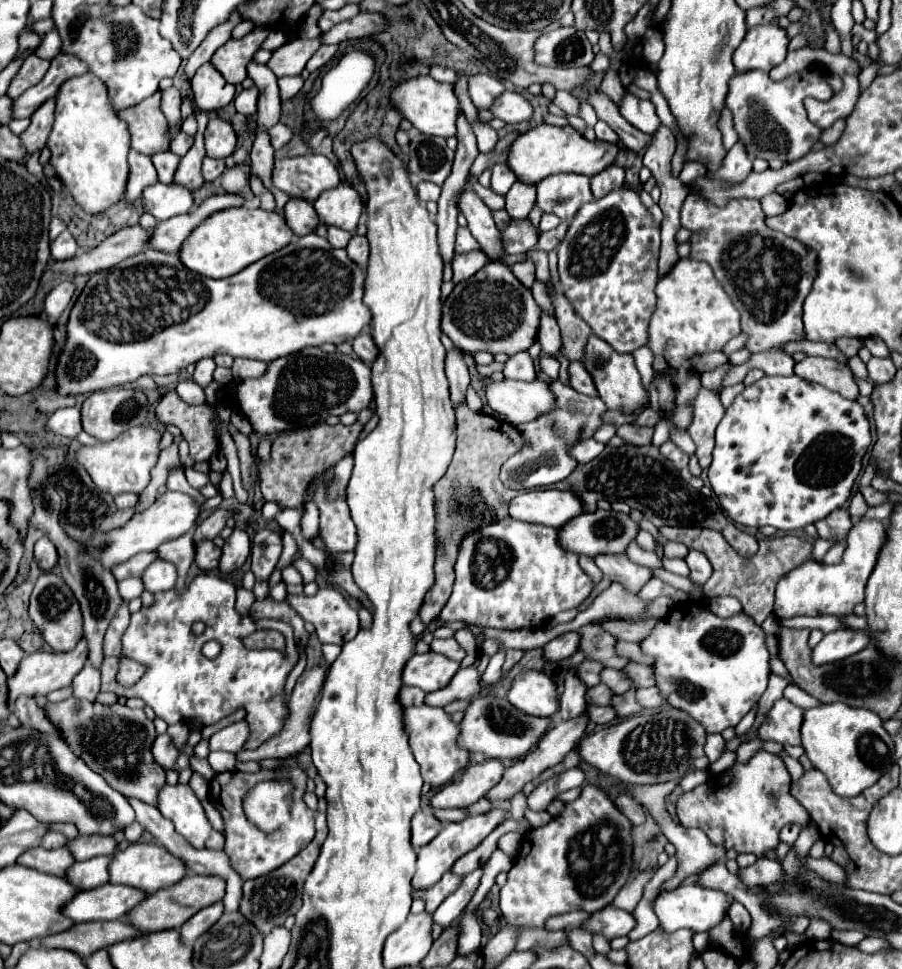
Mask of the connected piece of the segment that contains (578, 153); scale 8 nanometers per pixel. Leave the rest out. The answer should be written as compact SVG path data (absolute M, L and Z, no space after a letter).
M538 125L524 135L520 135L514 145L508 149L508 167L516 173L518 181L536 185L548 175L556 173L582 173L582 175L596 175L598 171L606 169L614 163L620 147L610 145L606 141L588 141L580 131L574 127L554 127L554 125Z

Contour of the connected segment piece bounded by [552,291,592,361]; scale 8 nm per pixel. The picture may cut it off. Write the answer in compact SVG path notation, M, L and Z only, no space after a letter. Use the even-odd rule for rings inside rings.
M558 291L554 293L554 309L558 315L558 325L562 331L562 355L568 361L580 361L584 355L584 345L588 341L588 335L592 333L586 321L582 321L576 311L572 309L570 301L566 301L564 293Z

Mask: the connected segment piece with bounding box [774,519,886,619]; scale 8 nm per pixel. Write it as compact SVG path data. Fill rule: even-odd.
M856 519L854 527L848 533L848 547L844 553L844 559L830 567L818 561L804 563L802 567L792 569L786 573L776 587L776 617L796 617L796 615L848 615L854 611L854 605L864 599L864 587L866 581L876 565L878 553L882 549L882 543L886 543L886 529L880 521L868 521L868 519Z

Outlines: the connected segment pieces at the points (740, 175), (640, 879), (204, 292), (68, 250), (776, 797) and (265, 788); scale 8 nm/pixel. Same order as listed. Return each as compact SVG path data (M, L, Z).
M736 143L728 151L722 169L716 173L708 173L708 177L720 177L730 183L740 183L748 177L750 171L752 171L752 159L746 155L746 149L740 143Z
M652 867L652 869L646 869L646 871L638 873L638 877L636 877L634 881L630 881L630 883L626 883L626 885L622 887L622 891L618 893L618 897L614 899L612 905L620 907L620 909L626 909L626 911L632 911L632 909L638 905L638 901L642 899L644 885L652 879L652 875L656 873L656 869L658 869L658 867Z
M308 233L302 237L294 237L292 243L288 243L284 249L262 257L260 261L248 265L246 269L242 269L240 273L228 277L228 279L208 279L202 277L190 269L186 269L182 265L182 261L178 259L178 255L172 253L162 253L158 249L148 247L144 253L130 257L126 261L122 261L120 265L116 265L114 269L108 271L100 271L94 273L90 277L90 281L86 283L84 291L80 293L78 301L72 307L70 313L70 321L68 321L68 339L66 339L66 347L60 355L58 361L58 391L62 395L76 395L76 393L92 393L92 391L100 391L100 389L112 389L112 387L120 387L124 383L136 381L142 375L170 375L170 373L178 373L182 371L186 365L196 363L204 357L214 357L220 353L228 353L232 357L250 357L250 359L258 359L258 361L274 361L278 357L290 355L290 353L298 353L304 347L320 347L324 343L334 343L340 345L344 341L352 341L360 331L370 327L372 321L372 313L370 309L362 303L362 295L364 295L364 279L366 279L366 269L362 269L360 265L354 265L354 261L350 261L346 249L334 249L328 239L318 237L316 233Z
M64 231L58 235L56 241L50 243L52 249L52 259L54 261L64 261L64 259L72 259L78 251L78 245L74 241L74 237L70 235L70 231Z
M758 751L746 765L736 763L732 769L724 771L722 775L712 775L708 783L696 787L690 793L682 793L678 797L678 817L680 823L686 827L702 829L714 845L724 845L726 849L736 849L738 853L754 853L758 857L764 855L768 849L776 849L778 833L788 823L806 823L808 811L788 793L790 787L790 773L784 761L778 755L768 751Z
M290 781L258 783L244 799L248 819L262 831L276 831L290 813Z

